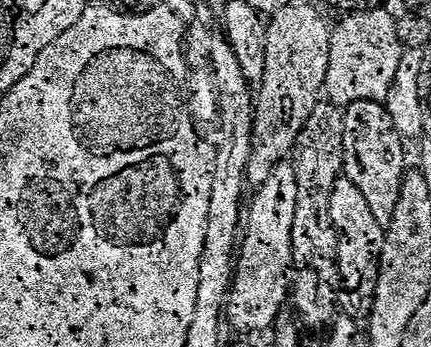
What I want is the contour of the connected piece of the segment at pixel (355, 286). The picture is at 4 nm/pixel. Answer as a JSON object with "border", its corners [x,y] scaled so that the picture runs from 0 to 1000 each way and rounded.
{"border":[[[803,513],[780,522],[770,568],[761,585],[775,628],[780,669],[789,680],[789,804],[803,844],[803,876],[831,896],[852,902],[865,856],[872,853],[872,816],[882,787],[882,712],[891,706],[893,648],[868,628],[858,582],[840,562],[840,548]]]}

